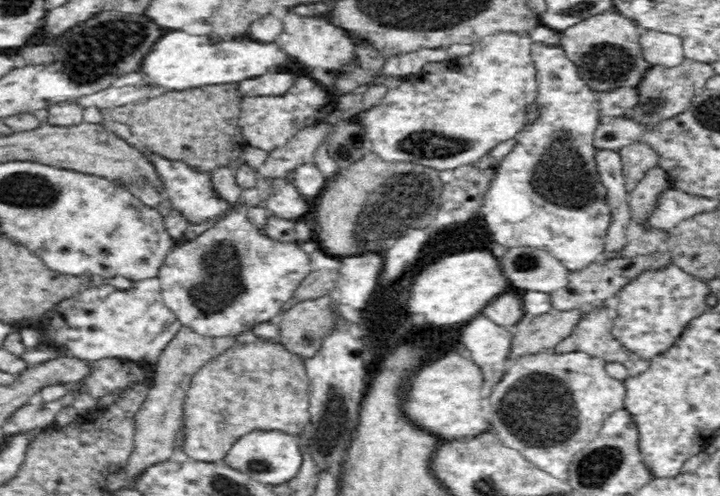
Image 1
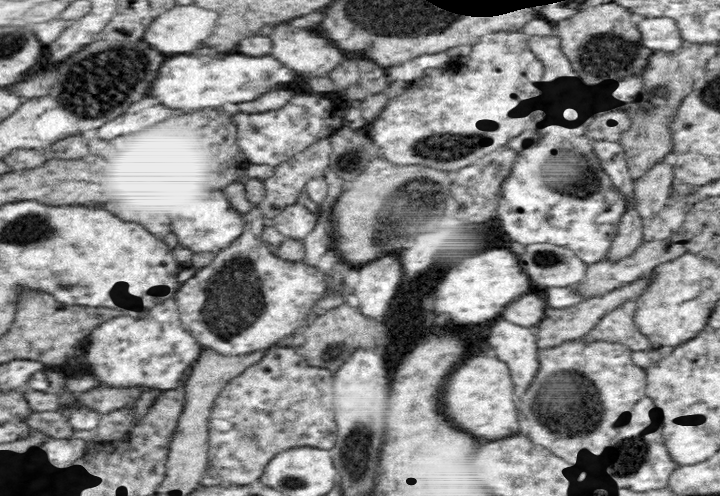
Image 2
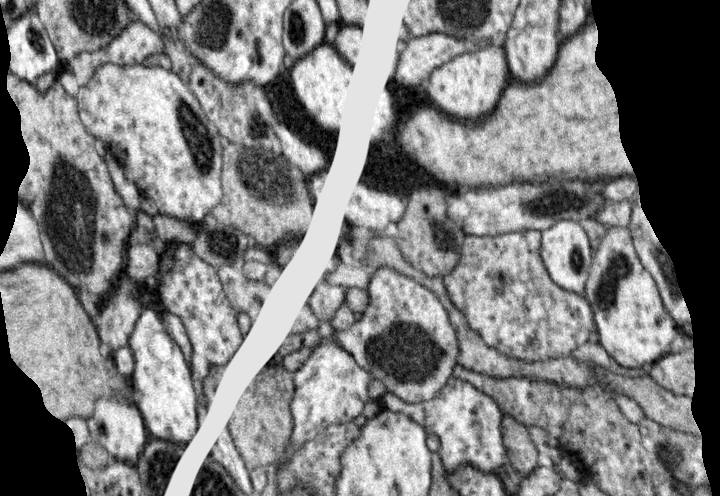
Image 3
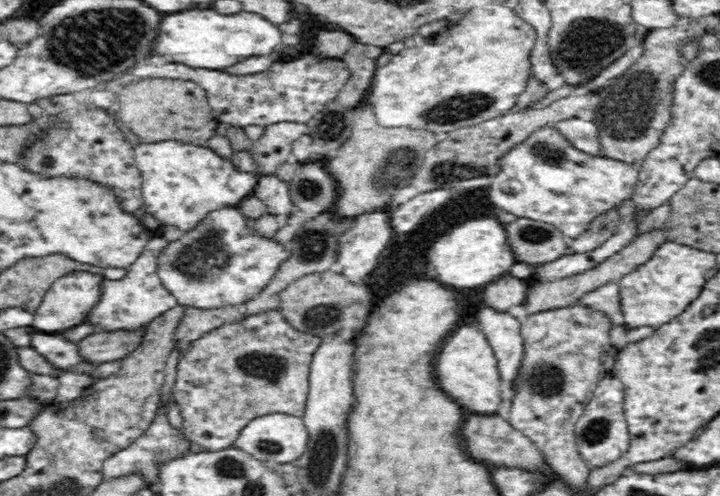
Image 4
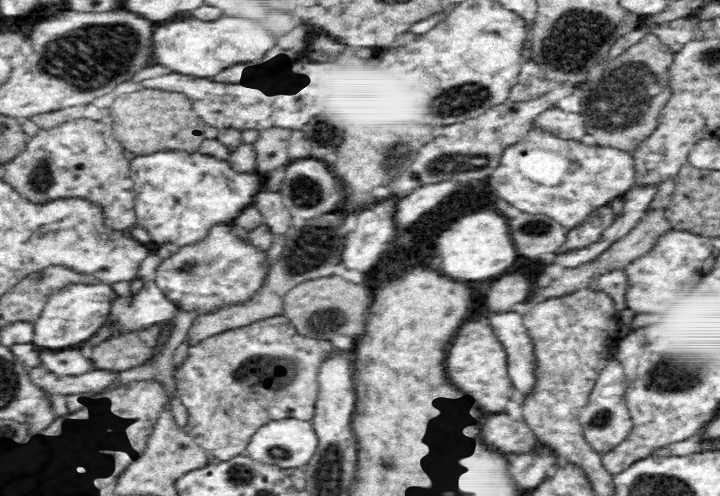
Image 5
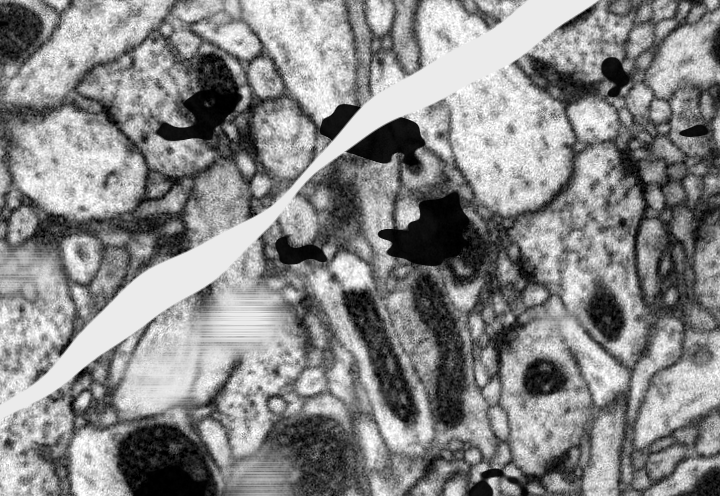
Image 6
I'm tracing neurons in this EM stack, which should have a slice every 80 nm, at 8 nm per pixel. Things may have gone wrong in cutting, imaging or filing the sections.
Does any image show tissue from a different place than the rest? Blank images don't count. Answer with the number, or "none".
6

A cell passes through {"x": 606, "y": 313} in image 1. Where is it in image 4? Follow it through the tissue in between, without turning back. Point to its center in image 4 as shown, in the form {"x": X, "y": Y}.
{"x": 606, "y": 300}

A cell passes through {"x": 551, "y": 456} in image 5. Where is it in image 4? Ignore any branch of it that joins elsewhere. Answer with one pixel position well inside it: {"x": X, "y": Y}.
{"x": 513, "y": 485}

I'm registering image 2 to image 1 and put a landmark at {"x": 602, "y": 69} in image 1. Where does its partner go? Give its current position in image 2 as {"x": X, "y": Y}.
{"x": 599, "y": 60}

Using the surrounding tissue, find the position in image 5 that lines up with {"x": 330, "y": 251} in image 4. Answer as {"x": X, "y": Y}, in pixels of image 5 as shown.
{"x": 327, "y": 254}

